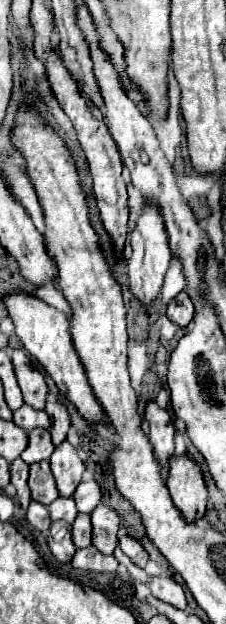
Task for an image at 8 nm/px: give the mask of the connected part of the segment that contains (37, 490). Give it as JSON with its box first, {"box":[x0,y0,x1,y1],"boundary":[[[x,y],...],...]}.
{"box":[29,460,59,506],"boundary":[[[49,460],[37,462],[29,470],[29,488],[31,488],[31,498],[49,506],[55,498],[59,498],[55,478],[49,468]]]}

